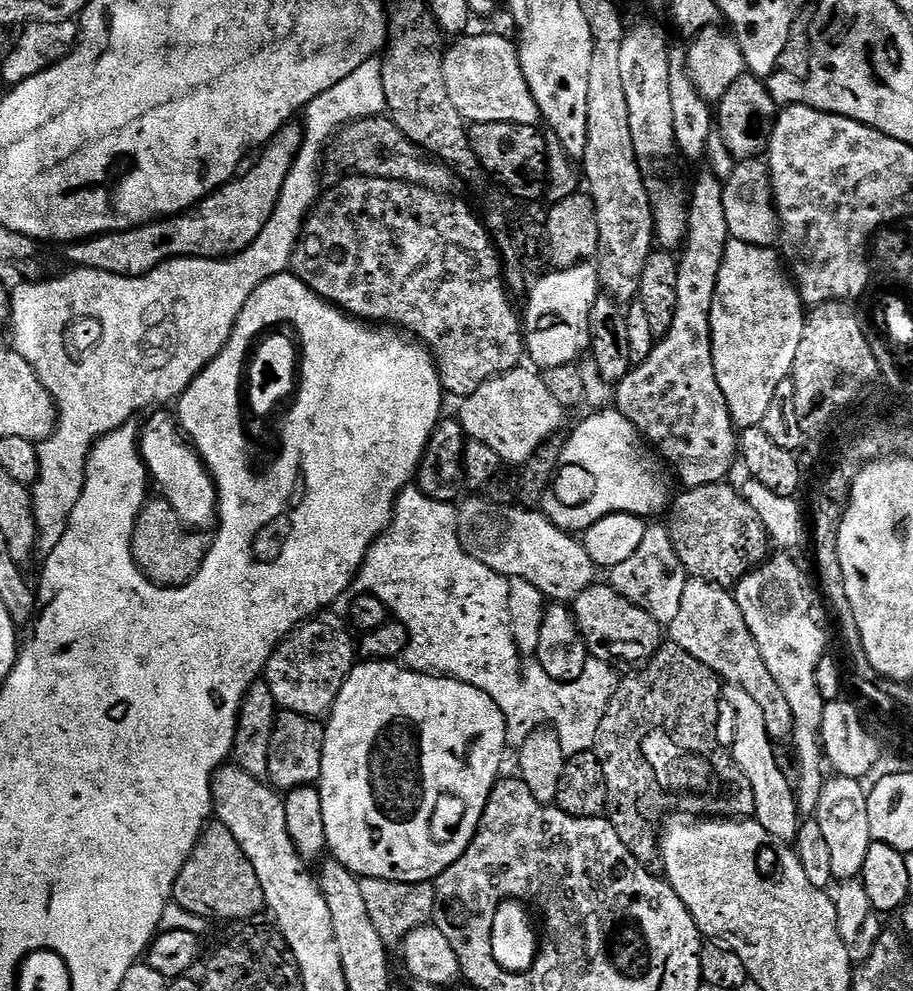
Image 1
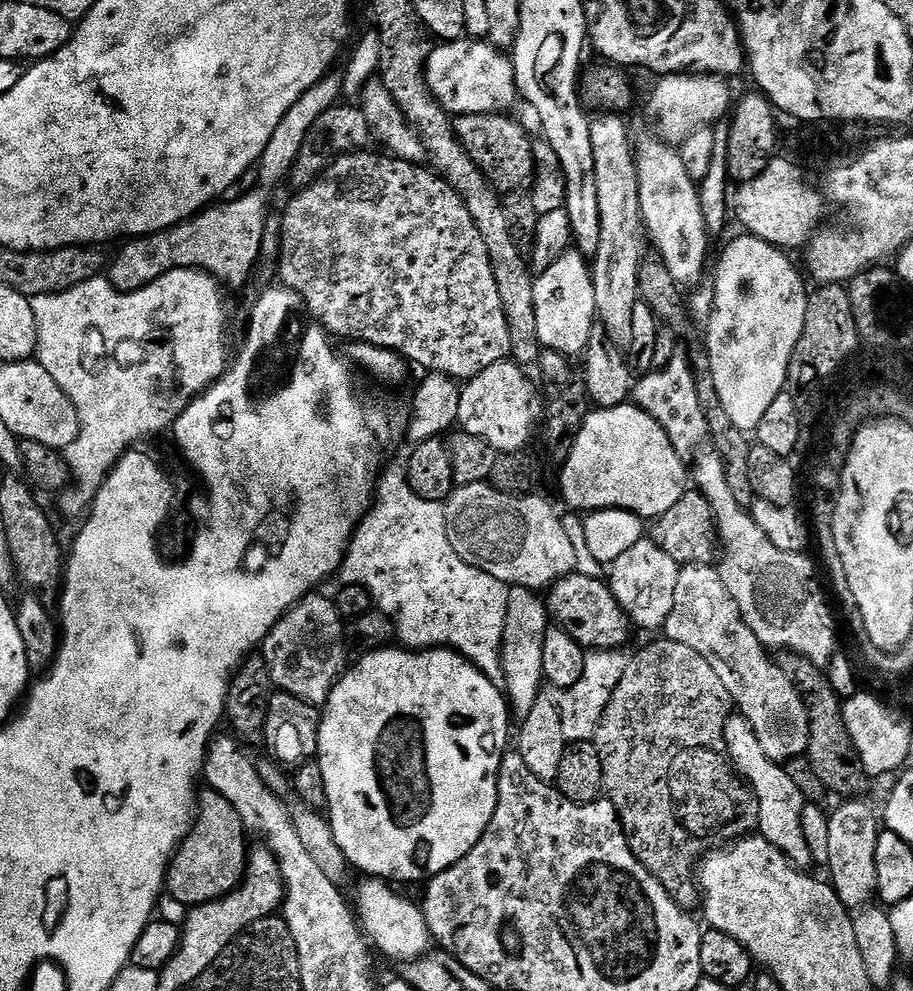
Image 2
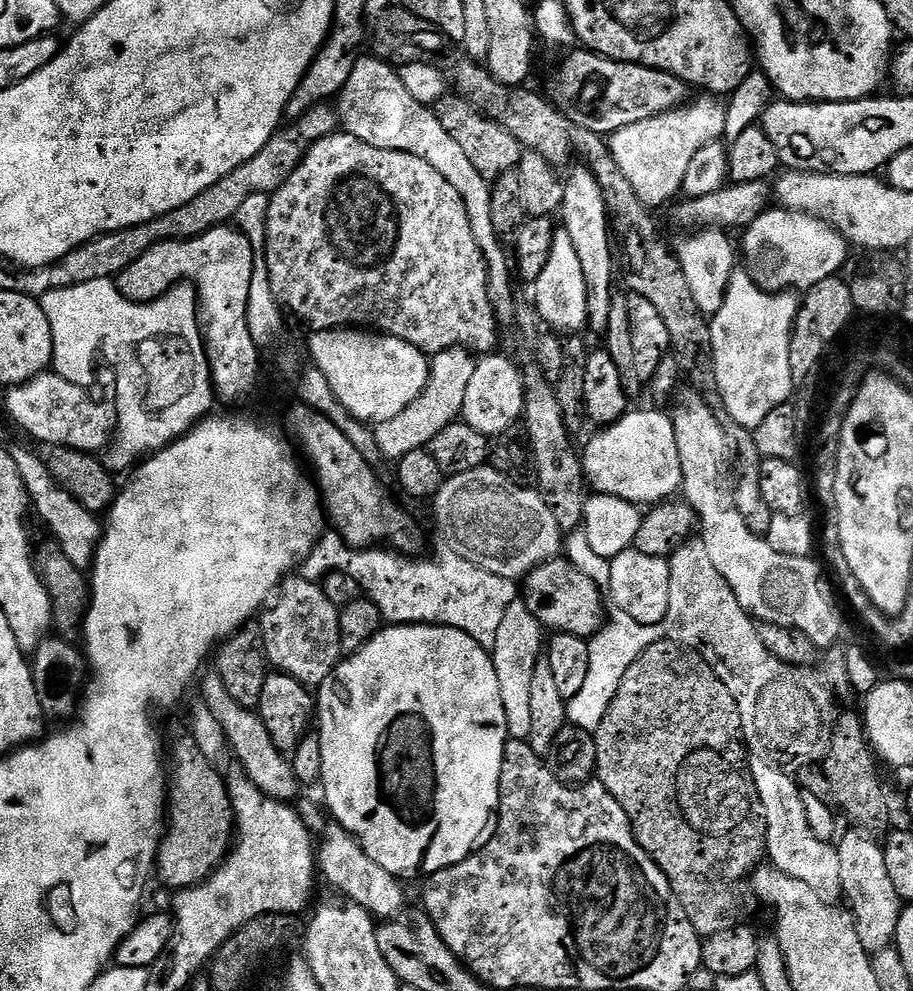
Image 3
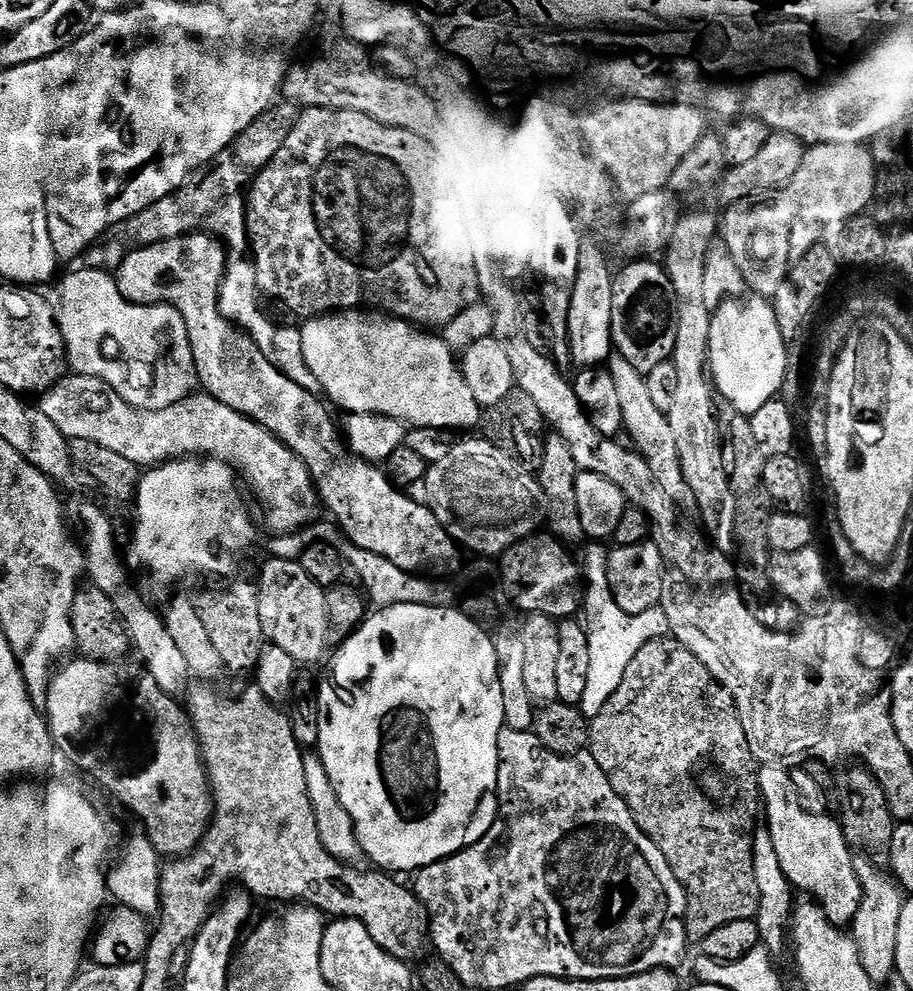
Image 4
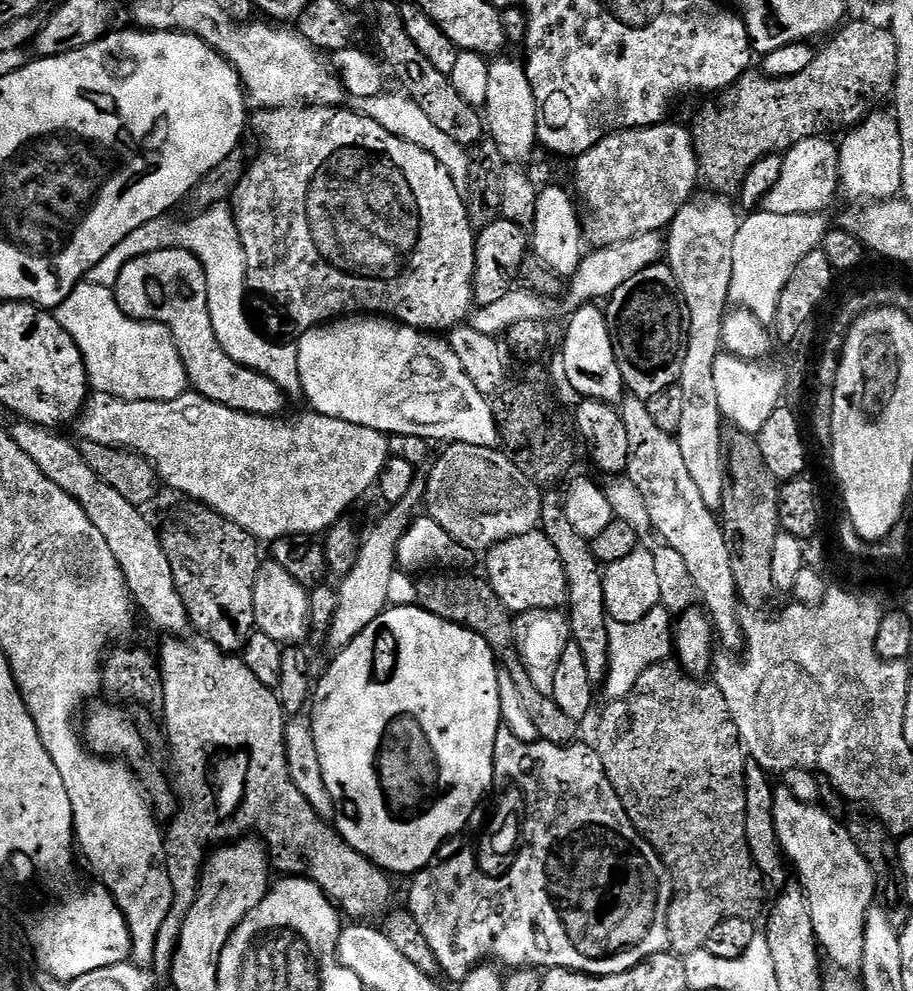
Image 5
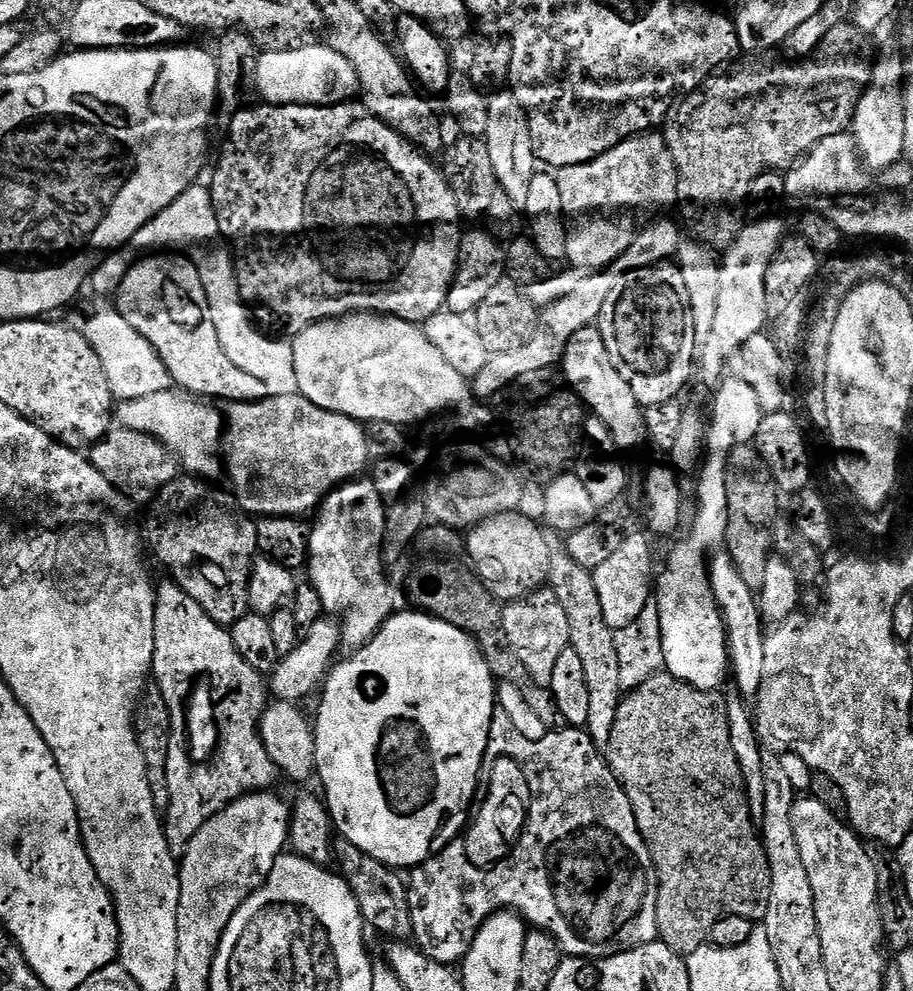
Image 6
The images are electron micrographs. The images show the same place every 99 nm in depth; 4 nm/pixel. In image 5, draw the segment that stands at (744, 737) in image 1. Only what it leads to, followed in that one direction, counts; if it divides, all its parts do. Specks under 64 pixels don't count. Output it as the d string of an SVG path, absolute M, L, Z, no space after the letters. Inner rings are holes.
M783 786L776 788L776 797L774 798L774 818L776 819L776 829L778 830L778 838L780 844L784 848L785 857L794 869L795 879L798 881L801 888L804 889L806 898L810 902L810 914L814 918L814 934L816 935L816 942L820 945L823 955L828 956L833 960L835 967L839 971L846 972L849 974L859 973L860 967L862 966L862 949L864 942L866 942L866 914L872 909L877 903L878 893L876 891L876 879L874 874L870 870L870 866L866 866L866 858L862 858L862 854L858 850L858 846L850 838L847 827L843 823L840 824L831 816L828 812L823 812L823 807L814 804L803 804L798 802L798 798L794 798L794 794L790 794L790 790Z

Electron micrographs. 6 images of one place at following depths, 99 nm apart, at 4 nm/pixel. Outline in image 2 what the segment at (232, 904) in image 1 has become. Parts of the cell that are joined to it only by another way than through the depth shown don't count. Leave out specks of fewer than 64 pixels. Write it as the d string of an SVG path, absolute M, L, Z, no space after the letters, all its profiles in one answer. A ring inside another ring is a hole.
M201 791L192 829L168 863L167 895L185 906L212 904L229 896L244 879L244 869L248 866L250 847L244 836L246 829L238 810L234 810L234 806L217 792Z

